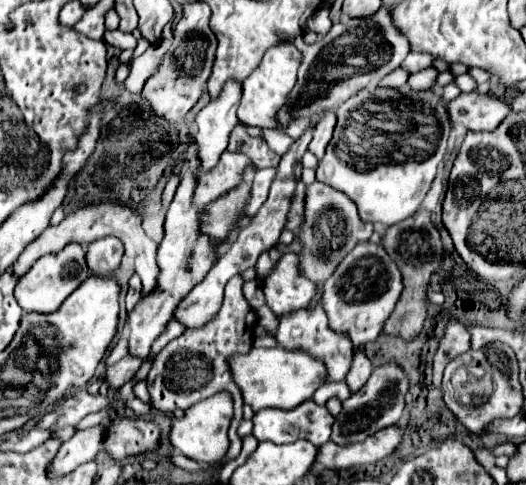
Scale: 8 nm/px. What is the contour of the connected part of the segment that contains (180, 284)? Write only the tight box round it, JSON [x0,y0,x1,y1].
[128,156,216,358]

